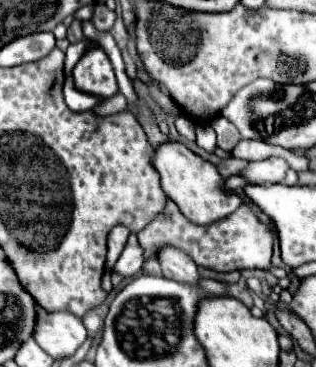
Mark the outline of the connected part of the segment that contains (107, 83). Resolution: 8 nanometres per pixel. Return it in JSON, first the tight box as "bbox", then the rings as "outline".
{"bbox":[73,47,117,99],"outline":[[[101,47],[89,49],[73,69],[75,87],[83,93],[109,99],[117,93],[117,79],[109,57]]]}

